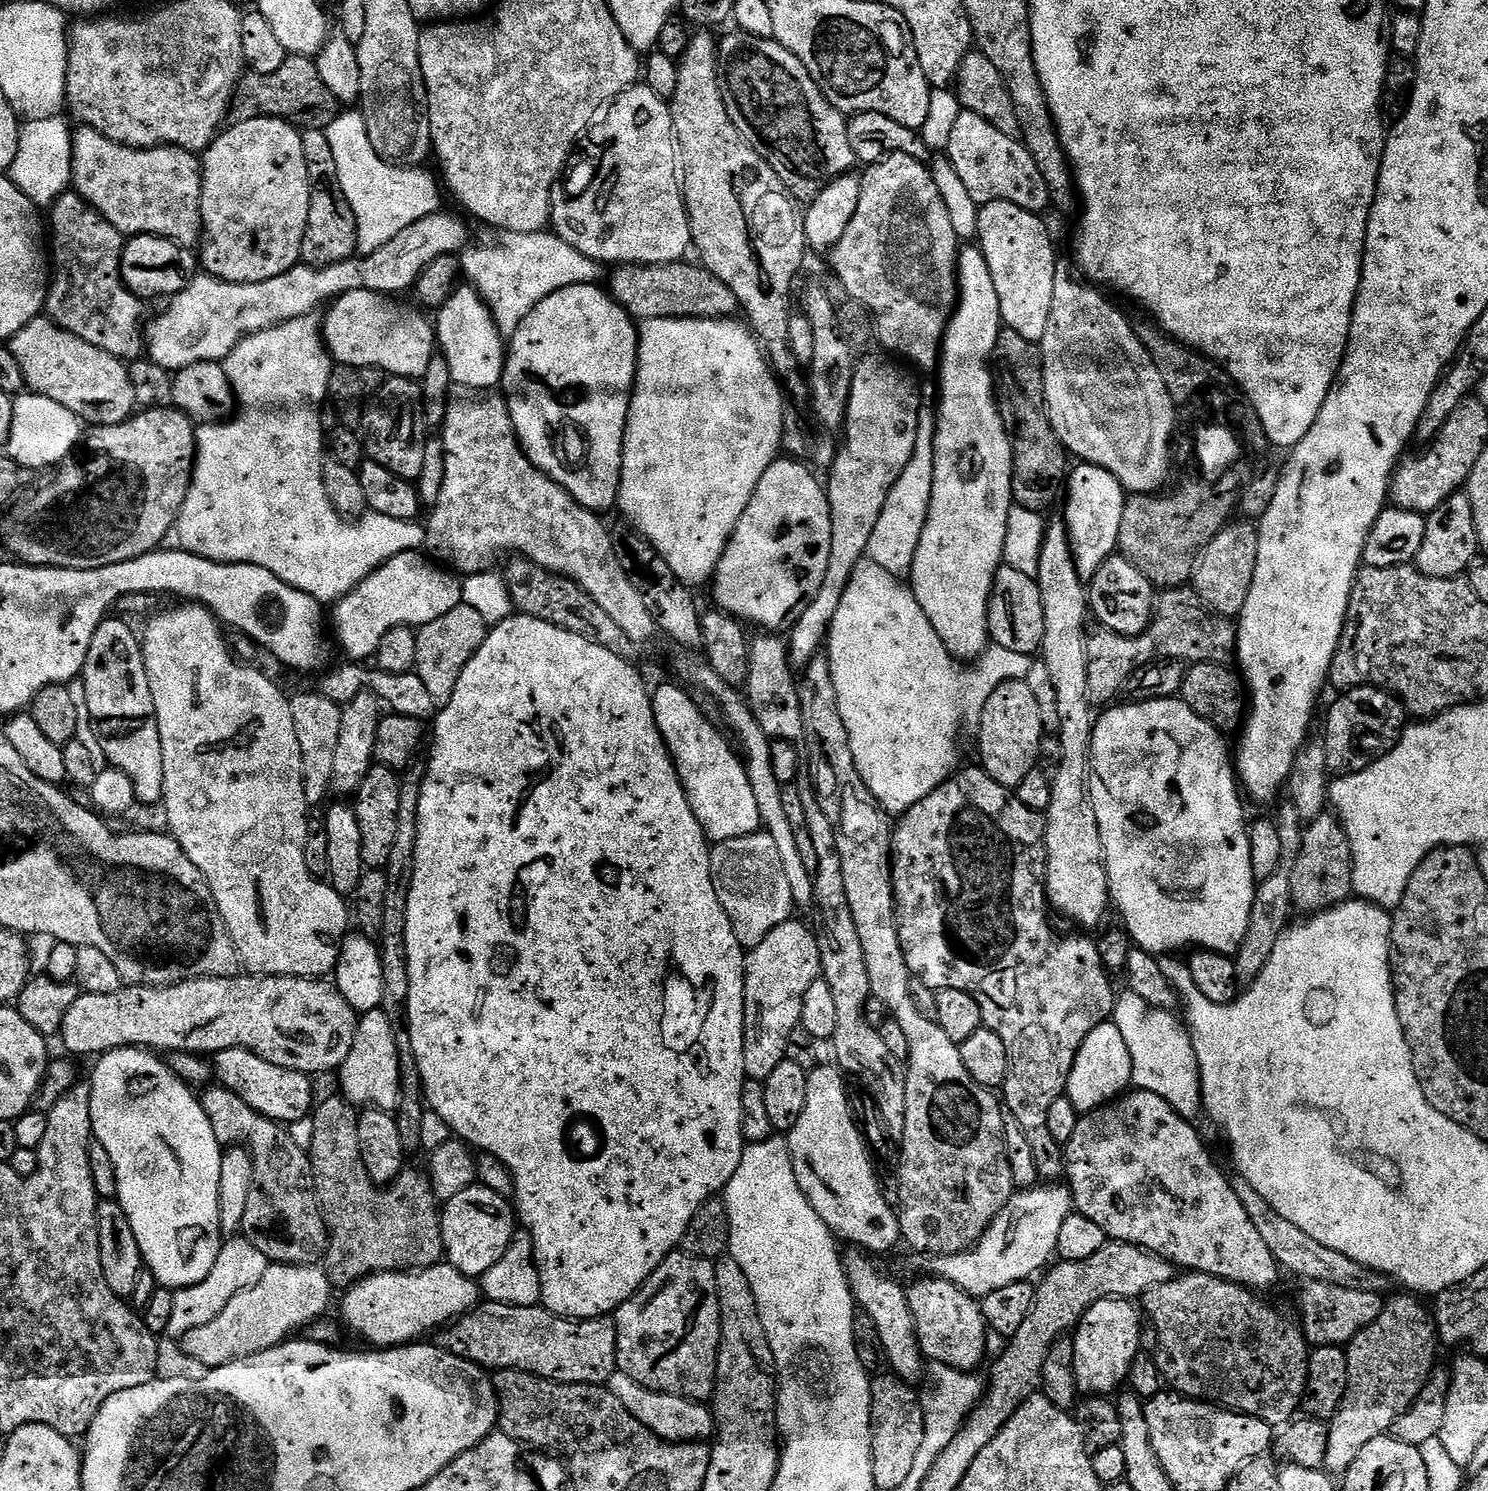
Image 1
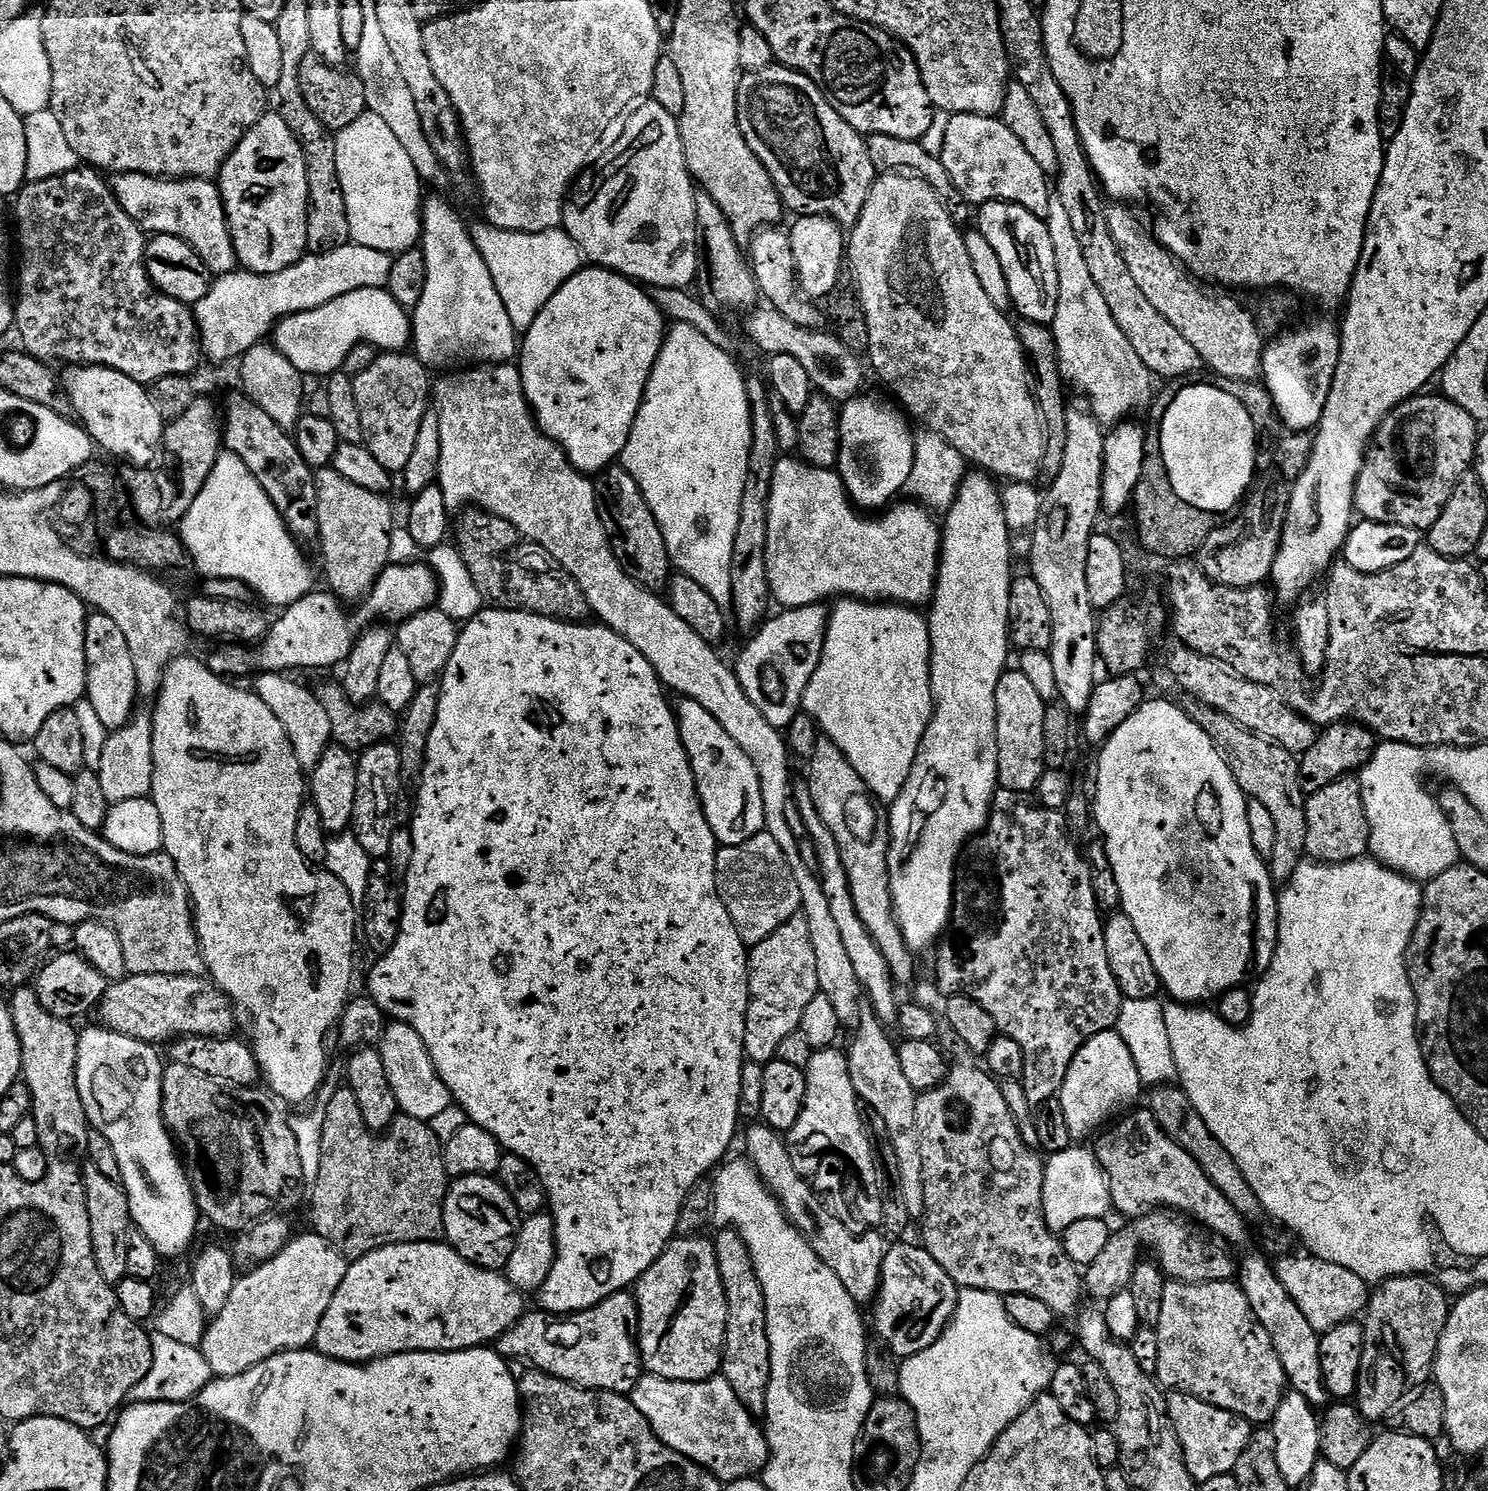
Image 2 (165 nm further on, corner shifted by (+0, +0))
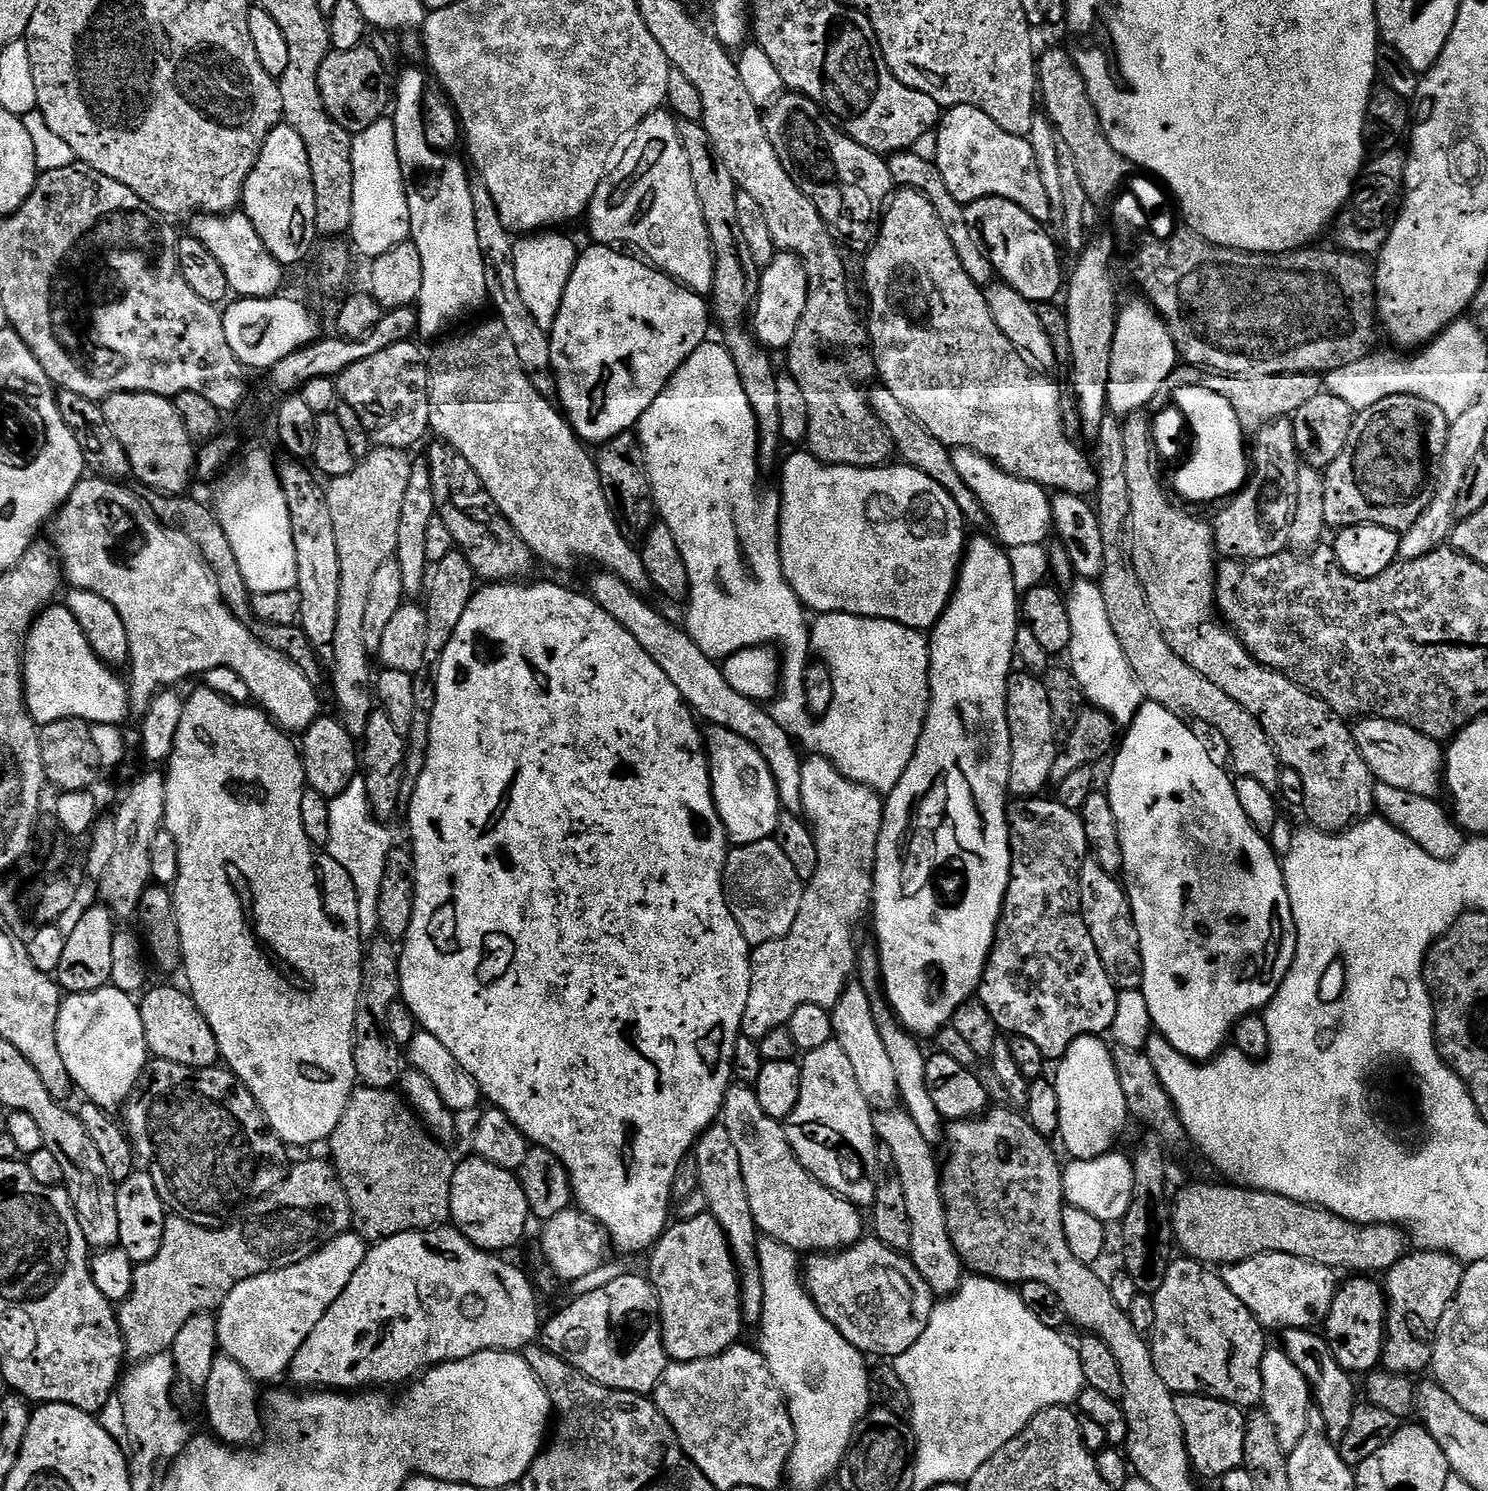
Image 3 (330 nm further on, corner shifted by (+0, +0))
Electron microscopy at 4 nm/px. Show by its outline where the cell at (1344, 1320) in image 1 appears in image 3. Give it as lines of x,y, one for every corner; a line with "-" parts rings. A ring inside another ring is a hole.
1262,1254
1241,1264
1223,1269
1224,1285
1255,1314
1261,1325
1285,1328
1315,1329
1323,1325
1338,1287
1337,1269
1327,1268
1290,1254

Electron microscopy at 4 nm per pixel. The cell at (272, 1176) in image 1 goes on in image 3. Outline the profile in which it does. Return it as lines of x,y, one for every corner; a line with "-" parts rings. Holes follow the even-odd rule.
149,1059
147,1066
140,1073
136,1085
132,1087
128,1099
122,1105
123,1112
124,1120
122,1119
122,1124
127,1131
128,1139
132,1141
132,1151
135,1159
137,1161
142,1160
144,1162
142,1164
143,1171
148,1172
150,1178
154,1178
154,1186
162,1198
165,1209
171,1215
182,1217
186,1222
194,1222
203,1228
223,1228
225,1224
233,1219
234,1213
232,1211
235,1210
236,1204
244,1206
253,1200
262,1199
288,1177
290,1167
290,1159
288,1160
289,1149
284,1141
279,1140
272,1132
272,1129
268,1127
268,1122
265,1120
258,1102
250,1094
248,1087
235,1074
228,1071
227,1067
191,1068
169,1060

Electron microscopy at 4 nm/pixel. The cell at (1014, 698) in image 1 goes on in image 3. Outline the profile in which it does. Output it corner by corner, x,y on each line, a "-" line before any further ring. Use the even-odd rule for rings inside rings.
1020,670
1008,677
1008,729
1012,735
1012,769
1008,779
1011,795
1035,797
1039,793
1036,791
1049,783
1058,751
1058,726
1052,721
1050,702
1039,675

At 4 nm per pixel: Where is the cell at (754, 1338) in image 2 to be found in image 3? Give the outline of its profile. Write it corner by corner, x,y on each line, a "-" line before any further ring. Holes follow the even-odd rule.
717,1122
707,1128
696,1141
694,1159
700,1179
699,1195
708,1203
707,1211
722,1228
722,1234
732,1252
736,1264
736,1278
740,1284
740,1318
745,1325
759,1325
764,1317
764,1275
758,1258
756,1241
758,1229
754,1210
750,1210
750,1198
746,1194
746,1182
742,1178
742,1162
738,1162
738,1150
730,1142
730,1134
723,1123

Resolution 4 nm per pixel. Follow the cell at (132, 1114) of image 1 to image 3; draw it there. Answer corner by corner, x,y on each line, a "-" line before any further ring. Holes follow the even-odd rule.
111,986
65,995
60,1002
56,1037
58,1054
66,1062
73,1085
105,1110
123,1105
150,1059
139,1003
129,993

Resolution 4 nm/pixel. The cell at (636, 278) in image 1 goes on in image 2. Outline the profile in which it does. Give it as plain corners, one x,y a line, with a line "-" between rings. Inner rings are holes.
760,306
746,317
746,332
751,342
766,356
790,355
808,372
813,387
834,402
843,402
861,393
864,370
859,355
849,350
829,331
798,326
778,309

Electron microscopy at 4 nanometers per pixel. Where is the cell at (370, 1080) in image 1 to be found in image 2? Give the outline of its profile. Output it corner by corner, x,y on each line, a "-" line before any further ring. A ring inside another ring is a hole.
389,1023
384,1029
384,1037
381,1038
378,1047
382,1054
382,1066
386,1066
386,1079
390,1081
394,1098
398,1098
398,1106
403,1115
425,1122
436,1122
448,1107
453,1107
450,1090
446,1082
442,1082
426,1050
426,1042
418,1038
418,1030
414,1030
408,1024

